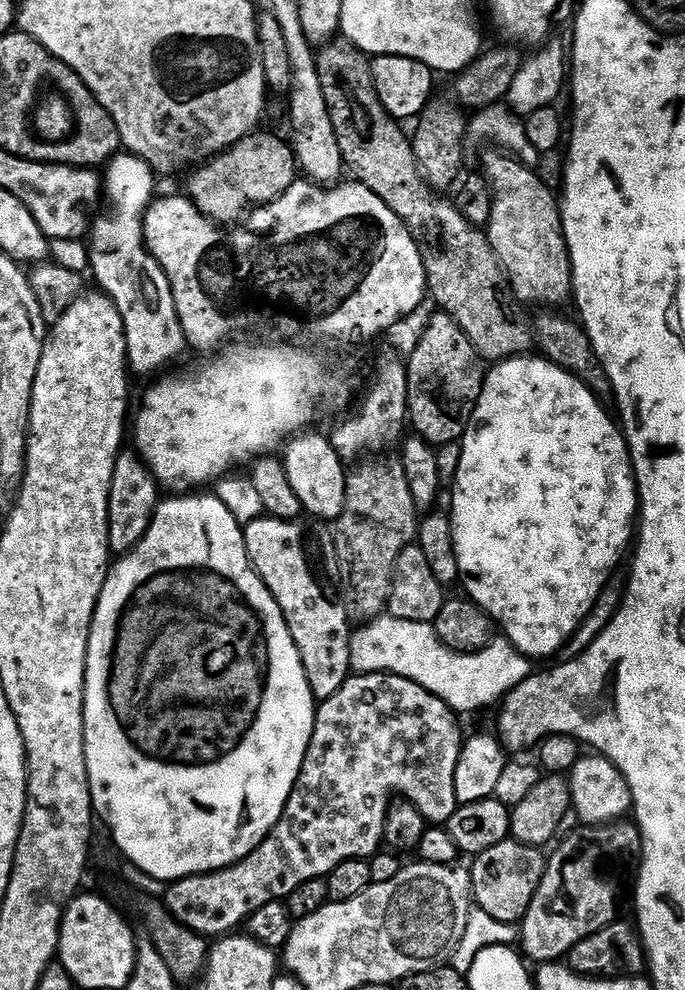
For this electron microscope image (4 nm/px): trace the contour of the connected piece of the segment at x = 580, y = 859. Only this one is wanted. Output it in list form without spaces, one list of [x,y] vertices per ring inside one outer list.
[[[628,822],[584,826],[579,829],[581,832],[576,832],[573,836],[568,837],[565,835],[555,845],[556,853],[549,858],[548,869],[545,870],[544,877],[541,878],[540,885],[536,888],[536,893],[534,891],[531,893],[527,901],[525,918],[518,928],[521,938],[524,939],[522,952],[529,961],[536,964],[563,961],[568,951],[578,946],[578,942],[616,923],[618,919],[616,903],[620,900],[620,884],[626,883],[628,879],[629,883],[637,875],[642,851],[639,827],[632,822],[624,823]]]

